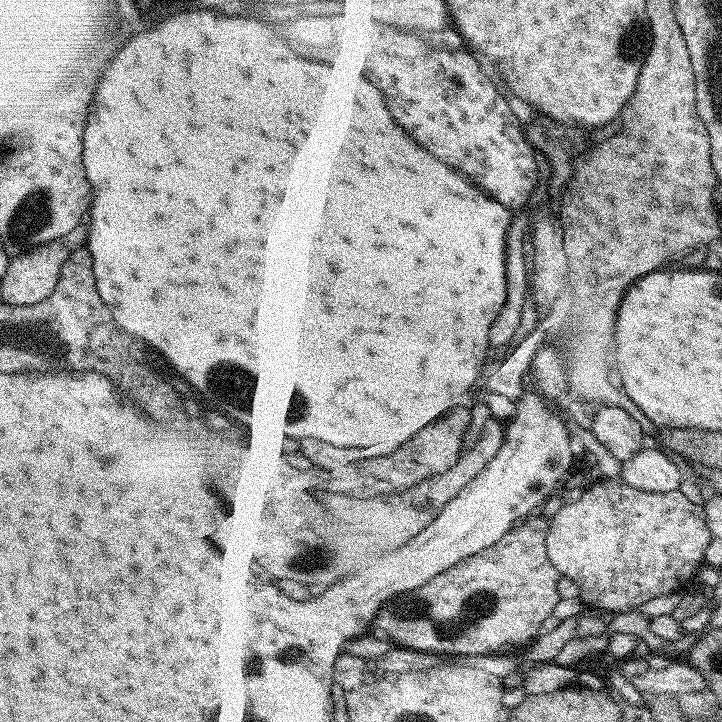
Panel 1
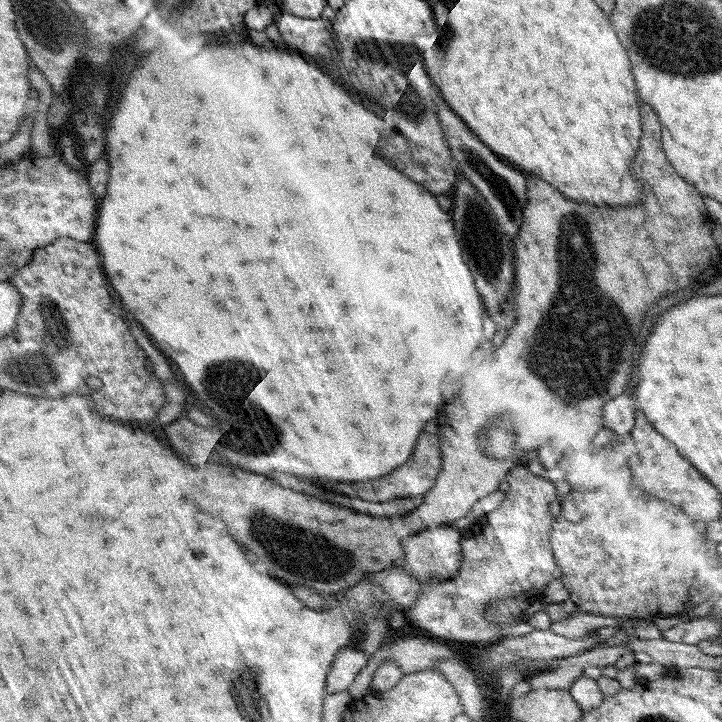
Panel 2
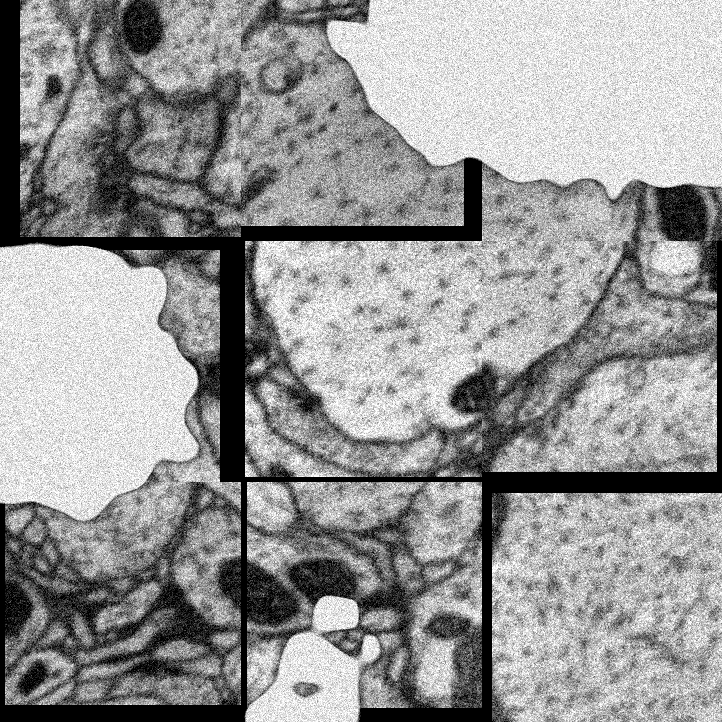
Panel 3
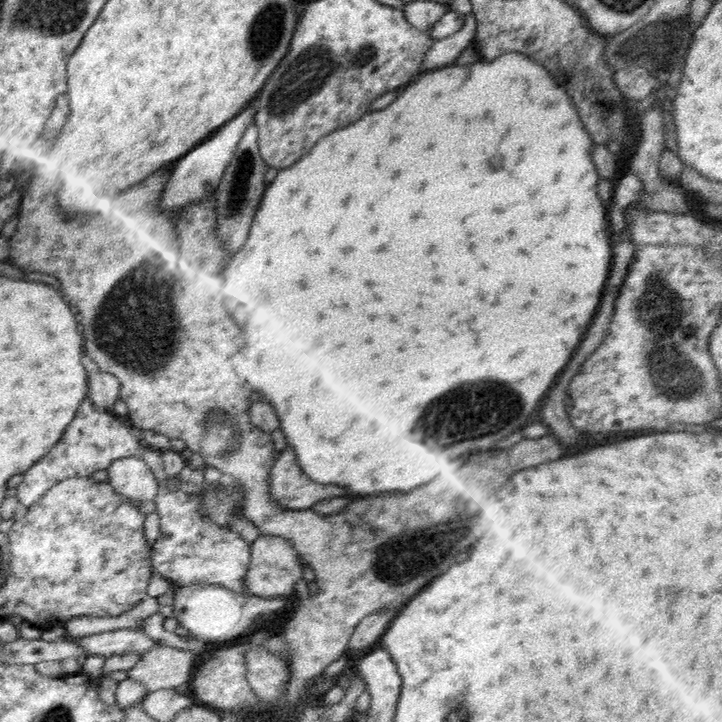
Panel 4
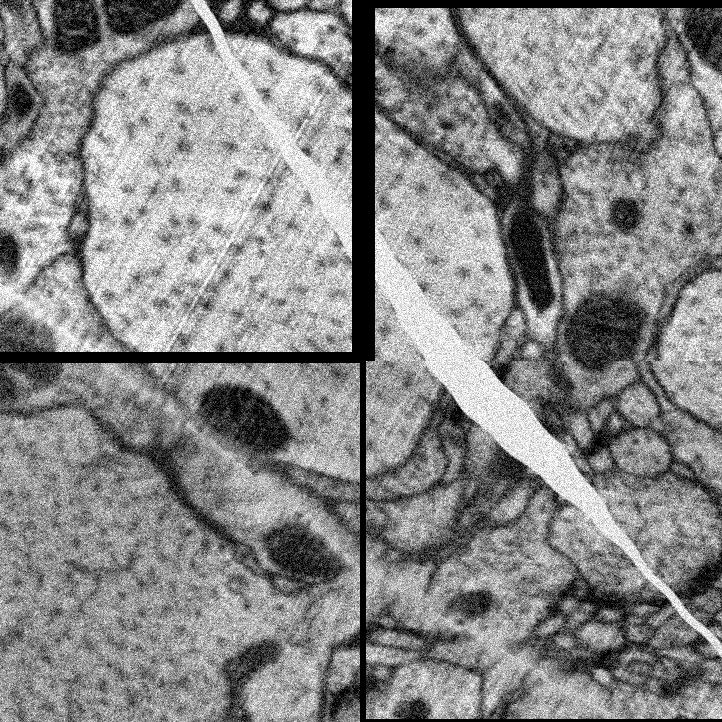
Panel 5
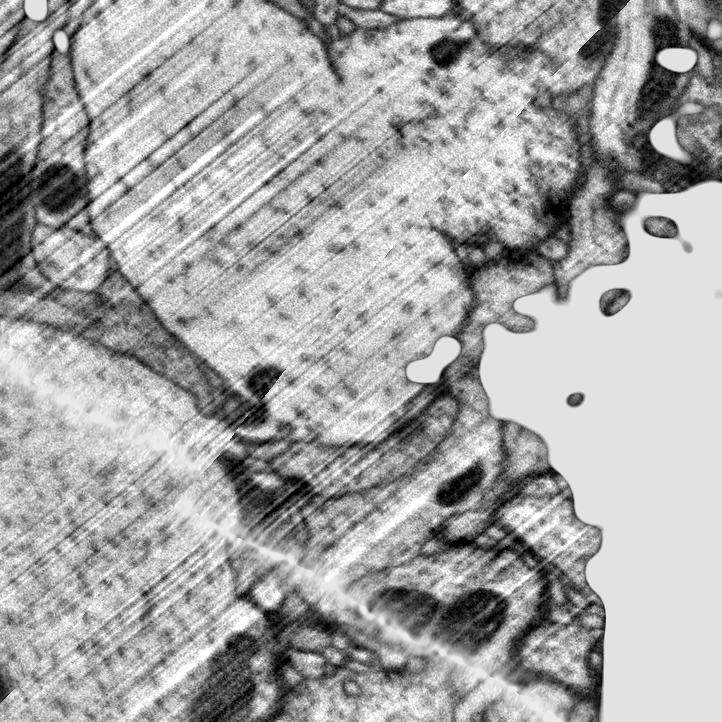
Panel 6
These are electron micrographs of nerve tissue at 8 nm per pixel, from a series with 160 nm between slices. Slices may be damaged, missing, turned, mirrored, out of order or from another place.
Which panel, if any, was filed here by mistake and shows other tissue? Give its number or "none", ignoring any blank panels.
none

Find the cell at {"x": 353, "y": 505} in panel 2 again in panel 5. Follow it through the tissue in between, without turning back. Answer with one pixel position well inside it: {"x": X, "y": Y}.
{"x": 453, "y": 441}

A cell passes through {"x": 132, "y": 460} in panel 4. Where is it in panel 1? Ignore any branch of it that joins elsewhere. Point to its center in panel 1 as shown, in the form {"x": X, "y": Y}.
{"x": 650, "y": 471}

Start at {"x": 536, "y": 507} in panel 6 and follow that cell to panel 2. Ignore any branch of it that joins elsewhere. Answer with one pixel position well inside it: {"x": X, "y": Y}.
{"x": 630, "y": 551}

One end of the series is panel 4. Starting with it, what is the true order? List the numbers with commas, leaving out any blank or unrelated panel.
4, 2, 5, 1, 3, 6

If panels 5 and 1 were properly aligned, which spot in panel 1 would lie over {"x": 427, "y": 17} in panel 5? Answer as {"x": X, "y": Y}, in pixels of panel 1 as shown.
{"x": 416, "y": 12}

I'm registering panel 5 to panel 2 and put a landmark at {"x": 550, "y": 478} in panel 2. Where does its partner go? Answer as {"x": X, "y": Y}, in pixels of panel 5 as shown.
{"x": 586, "y": 464}

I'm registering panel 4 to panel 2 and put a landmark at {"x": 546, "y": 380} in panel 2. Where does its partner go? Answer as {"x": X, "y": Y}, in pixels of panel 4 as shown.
{"x": 180, "y": 365}

